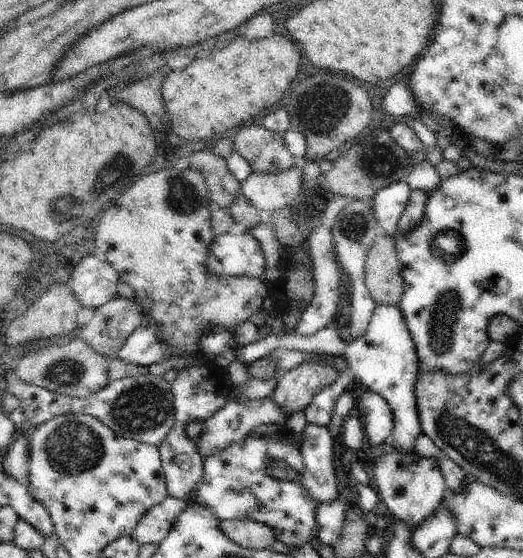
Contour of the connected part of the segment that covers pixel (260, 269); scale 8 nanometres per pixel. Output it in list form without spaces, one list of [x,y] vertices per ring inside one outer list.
[[[244,230],[214,236],[210,244],[210,256],[212,258],[208,260],[210,264],[206,264],[206,270],[214,278],[264,276],[264,252],[260,242],[256,242],[256,238]]]

